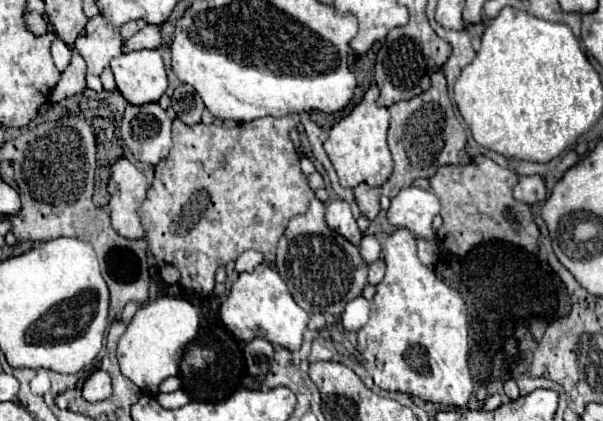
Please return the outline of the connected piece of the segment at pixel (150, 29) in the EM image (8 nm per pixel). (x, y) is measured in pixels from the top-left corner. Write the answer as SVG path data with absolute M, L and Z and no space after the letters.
M147 24L143 30L139 30L135 36L123 42L123 52L133 52L133 50L143 50L143 48L159 48L161 46L161 34L157 26Z

